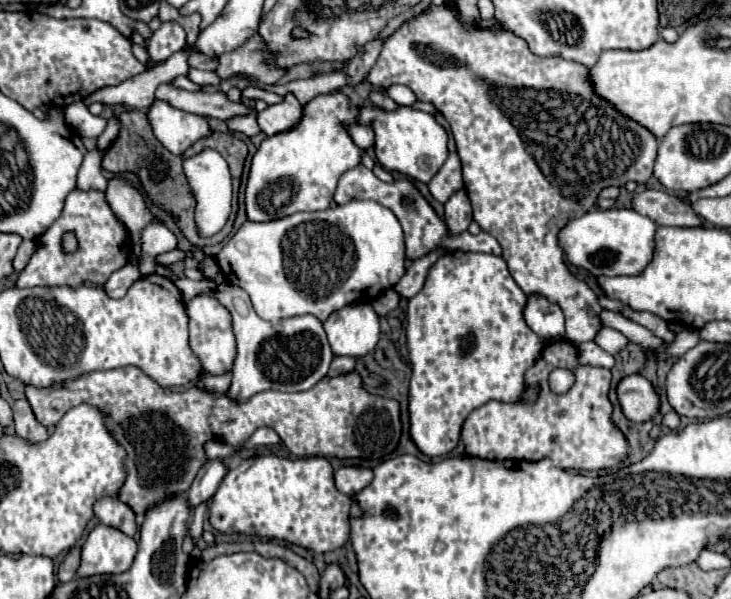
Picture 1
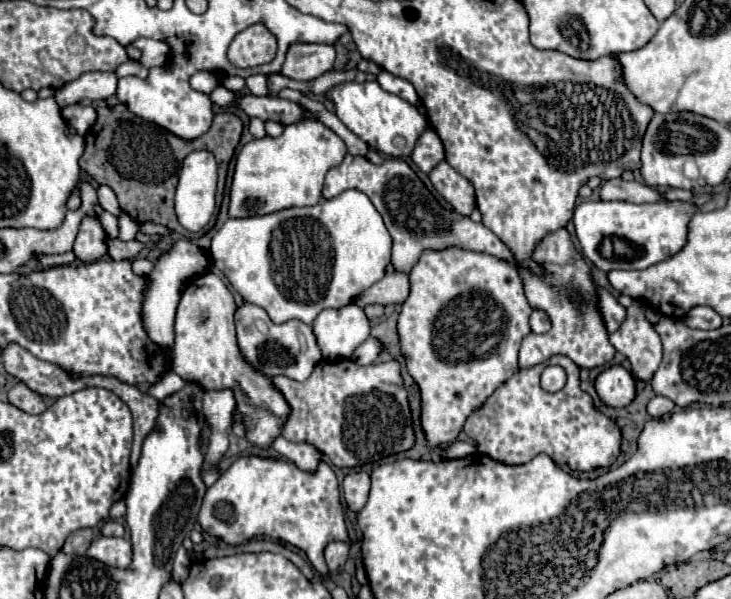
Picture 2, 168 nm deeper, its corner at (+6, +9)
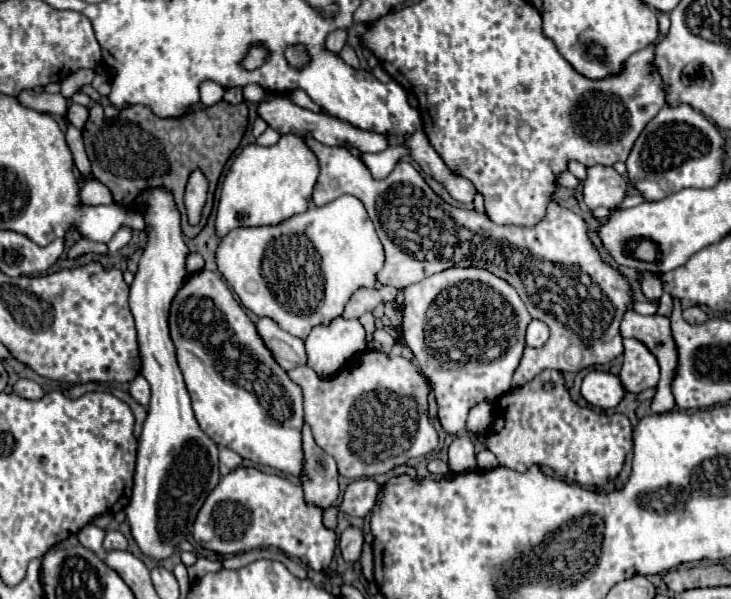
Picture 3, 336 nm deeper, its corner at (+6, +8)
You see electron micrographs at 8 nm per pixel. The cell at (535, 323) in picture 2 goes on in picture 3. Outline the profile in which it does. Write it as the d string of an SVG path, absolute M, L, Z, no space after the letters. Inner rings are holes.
M533 319L527 327L527 345L541 347L549 339L549 327L543 321Z

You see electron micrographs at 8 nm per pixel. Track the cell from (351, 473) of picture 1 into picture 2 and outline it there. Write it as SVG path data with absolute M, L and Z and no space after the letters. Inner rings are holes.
M355 472L355 474L345 476L343 492L345 492L345 502L349 510L359 512L365 506L369 498L369 488L371 488L371 480L367 472Z

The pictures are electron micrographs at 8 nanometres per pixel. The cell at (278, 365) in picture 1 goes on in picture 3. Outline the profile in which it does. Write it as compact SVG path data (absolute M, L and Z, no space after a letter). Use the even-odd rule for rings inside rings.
M261 317L255 323L255 327L279 367L283 367L285 371L291 371L307 363L307 351L305 351L303 339L287 331L281 331L281 327L277 327L277 323L273 323L269 317Z

